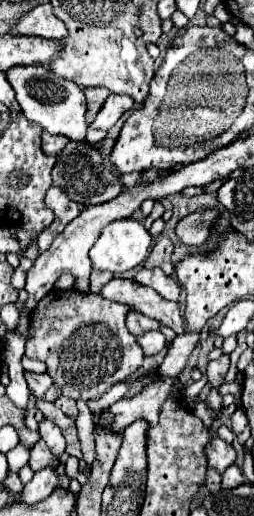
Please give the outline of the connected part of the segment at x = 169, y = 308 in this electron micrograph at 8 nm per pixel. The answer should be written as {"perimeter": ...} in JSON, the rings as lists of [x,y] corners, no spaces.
{"perimeter":[[[114,277],[104,287],[104,291],[100,291],[100,295],[108,297],[112,301],[126,303],[126,305],[134,307],[136,311],[140,309],[140,313],[144,313],[146,317],[152,317],[152,319],[160,321],[162,325],[174,329],[178,335],[182,335],[182,331],[184,331],[184,319],[180,315],[178,303],[166,301],[156,291],[142,287],[142,285],[136,285],[136,281]]]}

